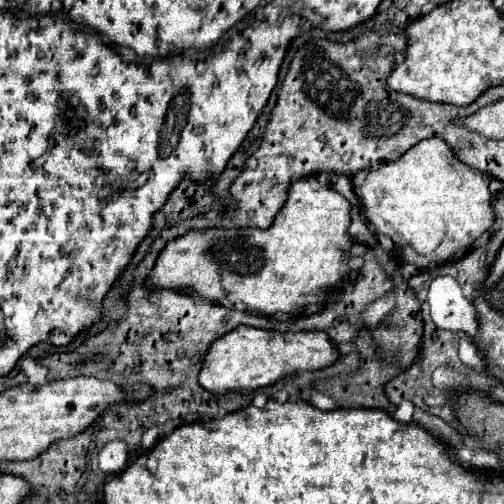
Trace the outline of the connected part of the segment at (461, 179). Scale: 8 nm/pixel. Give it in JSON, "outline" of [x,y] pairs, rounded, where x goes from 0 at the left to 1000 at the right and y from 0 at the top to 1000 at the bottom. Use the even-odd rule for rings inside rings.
{"outline":[[[877,274],[837,278],[790,317],[762,321],[750,333],[738,333],[706,385],[714,397],[714,421],[742,452],[742,464],[770,468],[782,480],[794,516],[813,520],[837,536],[853,532],[857,524],[889,520],[913,500],[921,504],[940,476],[948,476],[964,456],[972,456],[980,440],[980,421],[972,409],[976,385],[968,377],[968,365],[960,361],[960,349],[909,321],[901,302]]]}

